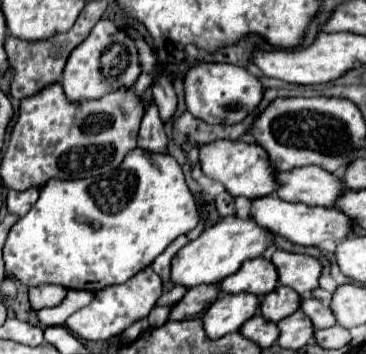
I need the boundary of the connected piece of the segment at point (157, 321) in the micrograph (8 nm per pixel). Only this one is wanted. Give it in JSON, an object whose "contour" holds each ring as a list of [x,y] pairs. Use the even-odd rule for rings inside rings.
{"contour":[[[157,307],[157,309],[153,309],[151,313],[149,313],[149,326],[150,327],[159,327],[159,325],[163,325],[165,321],[167,321],[167,313],[169,313],[169,307]]]}

